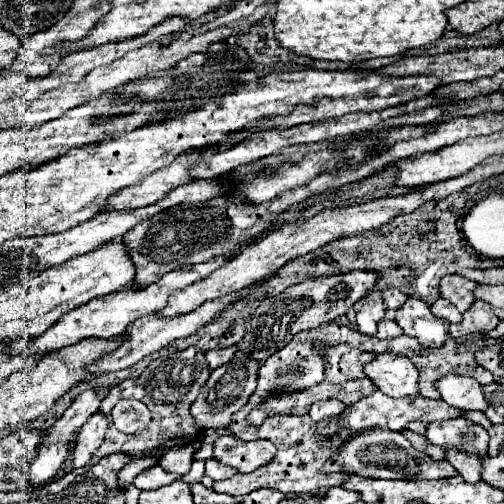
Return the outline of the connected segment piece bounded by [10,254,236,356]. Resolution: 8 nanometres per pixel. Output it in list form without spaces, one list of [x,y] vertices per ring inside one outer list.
[[[222,254],[222,256],[216,256],[212,258],[210,262],[202,262],[202,264],[194,264],[194,266],[182,266],[182,268],[176,268],[176,270],[170,270],[166,272],[158,282],[154,284],[148,284],[144,288],[140,286],[128,286],[120,292],[114,292],[112,296],[100,296],[100,300],[90,300],[88,304],[64,314],[48,332],[44,332],[42,336],[38,338],[18,338],[14,340],[14,344],[10,344],[10,352],[12,354],[24,354],[24,356],[30,356],[30,354],[36,354],[36,352],[52,352],[52,350],[58,350],[58,348],[64,348],[64,346],[70,346],[70,344],[76,344],[84,338],[114,338],[114,336],[120,336],[126,332],[128,324],[132,324],[132,320],[138,320],[140,316],[146,316],[146,314],[152,314],[152,312],[158,312],[166,306],[168,302],[168,296],[172,292],[178,292],[178,290],[184,290],[188,288],[190,284],[196,284],[198,280],[204,280],[206,276],[210,276],[214,270],[218,270],[220,266],[224,266],[228,260],[232,260],[236,254]]]

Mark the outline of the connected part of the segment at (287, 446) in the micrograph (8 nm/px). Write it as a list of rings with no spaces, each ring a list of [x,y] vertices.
[[[374,392],[374,394],[366,396],[364,400],[358,400],[356,404],[348,406],[342,414],[332,416],[322,422],[310,420],[308,414],[266,418],[264,424],[258,428],[258,438],[268,438],[270,442],[274,442],[274,446],[276,446],[274,460],[270,460],[268,466],[262,466],[252,474],[234,474],[228,480],[216,482],[214,492],[224,492],[224,494],[230,494],[236,498],[246,496],[258,488],[276,488],[284,494],[288,494],[288,492],[318,494],[320,488],[340,486],[340,484],[344,484],[344,480],[348,480],[350,472],[326,474],[326,472],[322,472],[322,466],[328,460],[332,460],[332,456],[338,452],[338,448],[342,448],[352,438],[352,434],[364,432],[368,428],[388,428],[388,430],[400,432],[412,420],[426,422],[426,416],[436,416],[434,420],[450,420],[450,418],[458,418],[460,410],[444,404],[444,400],[430,400],[424,396],[408,396],[408,398],[396,400],[396,398],[384,396],[382,392]]]

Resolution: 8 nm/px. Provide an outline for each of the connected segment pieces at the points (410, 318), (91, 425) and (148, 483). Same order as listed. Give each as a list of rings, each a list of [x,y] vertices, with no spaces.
[[[408,298],[396,310],[396,324],[426,348],[440,348],[448,340],[448,320],[436,318],[424,300]]]
[[[96,412],[84,424],[84,428],[78,434],[74,452],[72,452],[72,460],[70,460],[70,466],[72,468],[82,468],[82,466],[86,466],[90,462],[92,454],[100,448],[100,444],[104,440],[106,426],[108,426],[108,420],[106,420],[106,416],[102,412]]]
[[[154,466],[154,468],[144,470],[142,474],[138,474],[132,484],[134,484],[138,490],[156,490],[156,488],[160,488],[160,486],[166,486],[166,484],[174,482],[174,480],[176,480],[174,474],[168,474],[168,472],[164,472],[160,466]]]

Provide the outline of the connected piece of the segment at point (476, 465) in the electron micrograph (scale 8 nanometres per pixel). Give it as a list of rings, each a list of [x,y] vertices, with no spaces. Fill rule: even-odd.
[[[448,448],[446,450],[446,460],[460,472],[460,476],[466,482],[478,484],[482,480],[482,476],[480,476],[482,460],[478,456],[464,456],[464,452],[460,452],[456,448]]]

